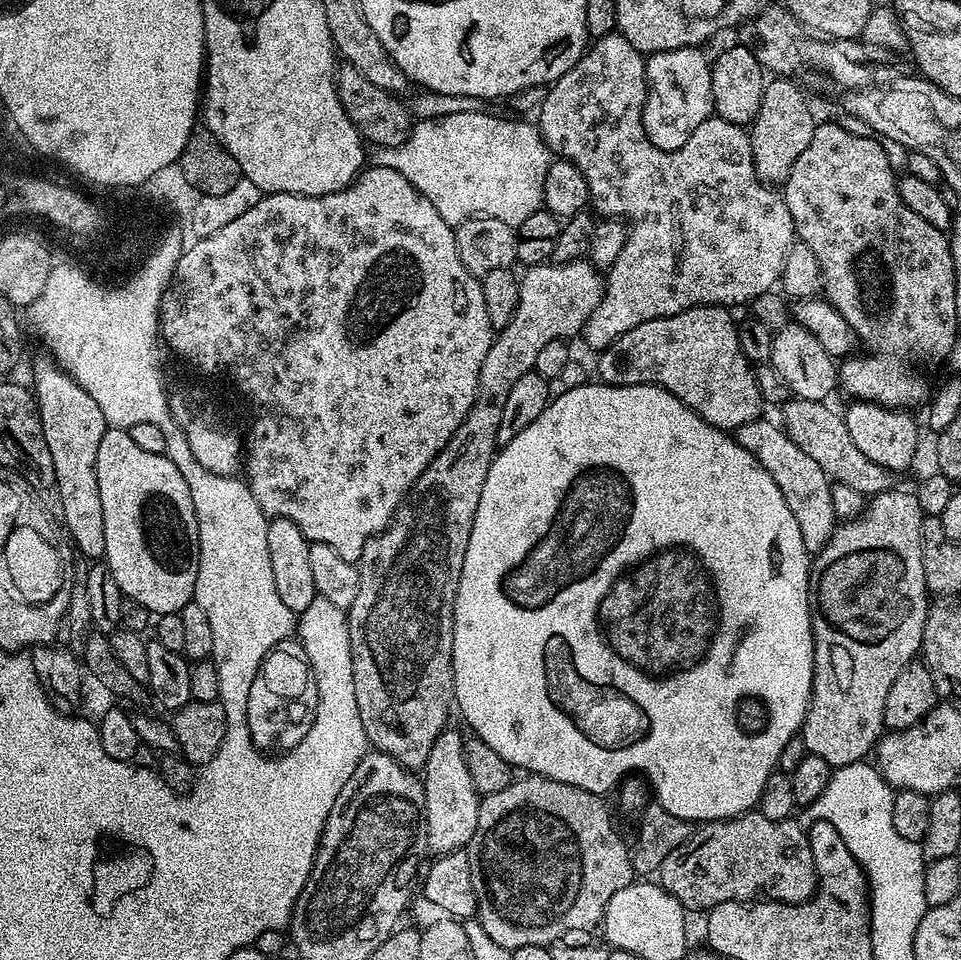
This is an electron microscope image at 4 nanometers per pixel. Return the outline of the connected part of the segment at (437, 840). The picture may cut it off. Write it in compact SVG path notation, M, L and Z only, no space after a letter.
M445 730L438 734L422 769L424 782L424 834L433 853L459 852L467 849L474 830L478 826L478 810L482 799L474 782L470 782L470 770L466 770L464 736Z

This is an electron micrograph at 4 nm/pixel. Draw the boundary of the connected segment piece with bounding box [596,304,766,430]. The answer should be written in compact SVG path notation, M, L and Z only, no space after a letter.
M704 304L682 314L642 322L642 326L626 330L622 338L618 338L609 348L599 353L600 361L596 364L600 371L599 379L605 384L657 384L716 428L735 430L746 422L754 422L762 416L766 405L758 390L756 369L752 361L746 358L746 354L742 354L737 321L732 321L728 312L731 311L727 307Z

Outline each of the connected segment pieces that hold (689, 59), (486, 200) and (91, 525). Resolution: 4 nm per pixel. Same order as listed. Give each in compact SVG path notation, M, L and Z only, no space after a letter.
M699 47L679 48L678 50L666 50L655 52L647 57L644 73L648 79L648 97L644 103L644 132L648 141L667 152L678 150L686 146L686 138L702 126L708 117L713 115L712 106L712 65L709 57L704 57Z
M446 114L442 118L416 120L413 123L412 131L408 133L408 137L398 146L377 147L375 149L376 160L374 160L374 164L377 168L398 170L398 174L402 174L402 178L406 178L406 182L410 182L410 186L417 188L428 199L430 206L434 206L434 210L438 210L438 214L442 214L442 218L448 224L453 226L461 224L464 220L469 220L471 216L489 216L490 218L498 218L515 229L522 222L526 222L526 218L530 218L530 214L541 211L544 202L546 170L550 163L550 153L546 145L544 145L544 139L540 137L539 127L535 123L528 123L532 122L524 118L503 120L490 114Z
M47 355L40 356L32 364L32 372L36 375L34 395L40 411L42 434L46 434L46 446L50 446L50 458L54 458L56 471L55 491L60 491L60 508L64 511L64 524L68 527L68 536L76 543L81 557L96 562L103 557L106 550L106 526L102 522L102 494L98 494L98 474L96 459L98 458L98 442L102 442L102 434L109 428L102 418L102 410L98 410L98 402L78 386L74 377L69 376L63 368Z

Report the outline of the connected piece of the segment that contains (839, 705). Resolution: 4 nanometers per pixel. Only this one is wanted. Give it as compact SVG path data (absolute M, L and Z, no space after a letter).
M915 491L883 492L871 497L867 501L862 513L862 518L843 521L837 527L822 546L820 552L815 553L810 564L808 574L808 586L810 589L810 604L814 609L812 614L812 637L814 638L814 678L812 679L812 697L808 703L808 713L804 719L802 735L804 738L804 751L807 755L822 758L832 769L841 768L850 762L864 760L865 757L875 749L884 727L884 707L886 706L886 694L890 694L890 686L894 686L894 678L902 674L902 670L907 664L913 663L917 659L924 643L924 627L930 607L930 593L926 586L926 578L922 570L922 522L925 514L918 506L918 498Z

